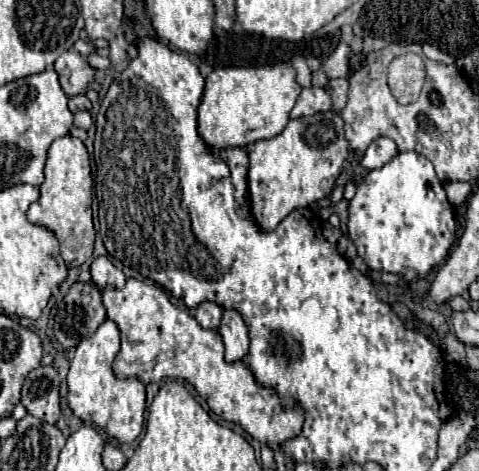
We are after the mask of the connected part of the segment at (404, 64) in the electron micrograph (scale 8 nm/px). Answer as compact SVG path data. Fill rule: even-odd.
M405 53L389 63L389 89L403 105L417 101L425 83L423 59L415 53Z

